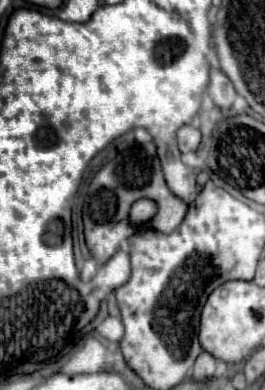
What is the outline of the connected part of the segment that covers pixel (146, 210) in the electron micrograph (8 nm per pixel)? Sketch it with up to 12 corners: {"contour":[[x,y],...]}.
{"contour":[[135,201],[131,207],[133,223],[143,223],[155,215],[155,203]]}

